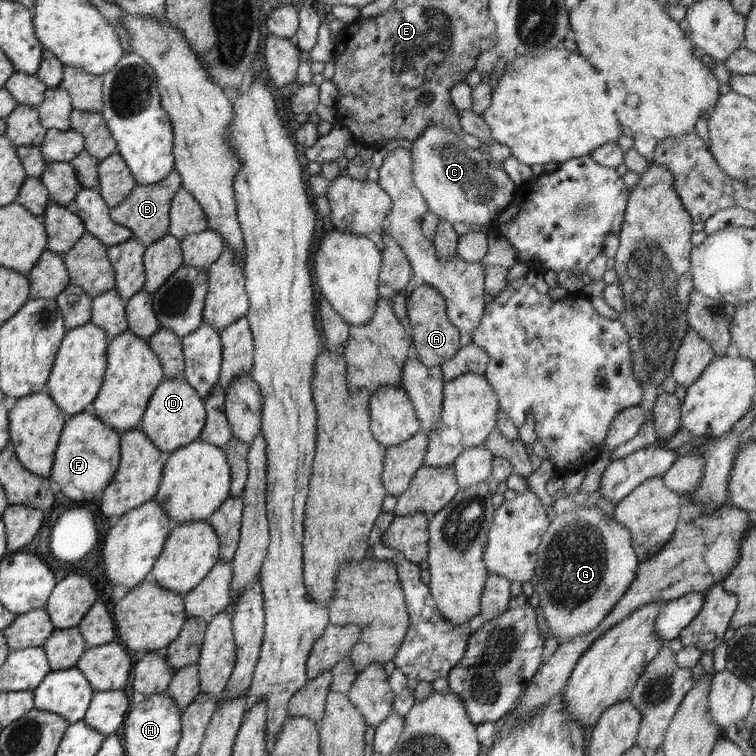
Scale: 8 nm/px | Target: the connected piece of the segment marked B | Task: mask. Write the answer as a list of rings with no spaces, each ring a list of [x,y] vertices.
[[[172,170],[172,173],[160,182],[136,185],[118,206],[109,209],[110,218],[116,224],[129,228],[133,232],[133,238],[147,247],[169,234],[171,200],[181,187],[180,175],[176,170]]]

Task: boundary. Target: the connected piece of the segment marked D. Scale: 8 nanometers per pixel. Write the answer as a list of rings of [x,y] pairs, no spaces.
[[[166,378],[152,394],[138,428],[166,456],[196,441],[206,422],[203,398],[183,379]]]

